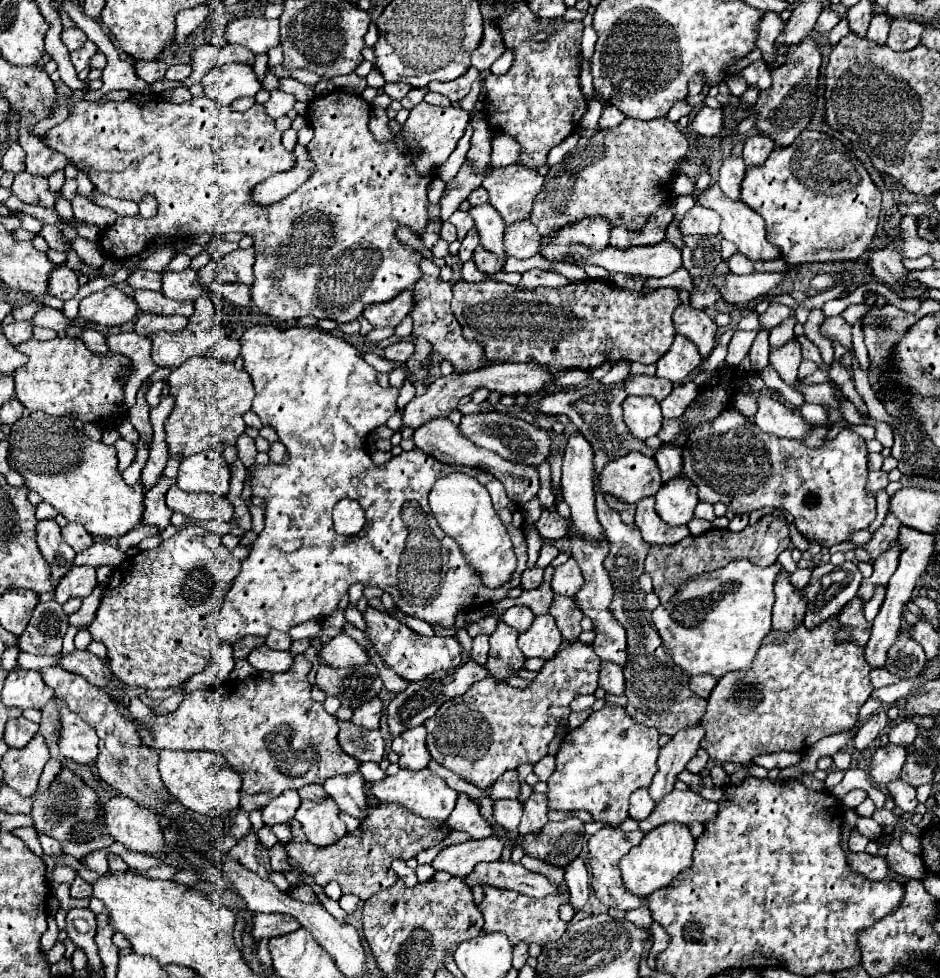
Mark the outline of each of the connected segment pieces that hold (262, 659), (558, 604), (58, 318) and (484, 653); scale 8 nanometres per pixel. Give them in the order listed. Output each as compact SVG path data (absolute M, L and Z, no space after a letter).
M264 644L264 646L258 646L256 650L252 650L250 664L260 672L264 672L264 670L268 670L268 672L288 672L294 666L294 654L272 650Z
M554 594L552 606L550 606L550 614L556 618L556 624L558 624L562 636L566 640L570 640L570 642L578 640L578 634L582 632L580 620L582 620L584 612L578 608L576 600L572 600L568 596Z
M46 306L46 308L40 308L40 310L34 314L32 324L34 324L34 326L42 326L42 328L52 328L52 330L60 332L60 330L66 328L68 322L66 322L62 310L56 310L56 308L48 308L48 306Z
M480 634L474 638L474 646L472 646L472 658L478 664L486 664L488 660L488 636Z

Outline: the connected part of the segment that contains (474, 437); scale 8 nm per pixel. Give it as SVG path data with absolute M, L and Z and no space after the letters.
M478 412L478 414L462 416L458 428L476 446L492 450L498 456L502 456L504 460L512 460L512 462L518 462L518 464L540 466L554 452L552 438L550 438L548 430L544 430L540 426L534 426L534 424L528 424L520 418L510 418L510 416L500 414L500 412Z

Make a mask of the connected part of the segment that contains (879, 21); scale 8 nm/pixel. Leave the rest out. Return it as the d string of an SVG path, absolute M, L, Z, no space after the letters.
M874 15L867 31L867 38L877 44L886 44L890 24L891 22L886 15Z

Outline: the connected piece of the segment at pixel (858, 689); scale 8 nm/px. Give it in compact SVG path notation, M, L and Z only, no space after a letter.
M838 614L812 628L806 628L804 622L800 622L792 632L772 630L764 638L764 644L750 668L722 676L708 698L708 710L700 720L700 726L706 732L702 748L710 758L720 764L746 764L766 752L800 752L824 736L850 730L858 720L858 710L868 700L874 686L868 678L872 668L864 658L864 648L854 642L836 642L840 630L842 624L838 622Z

